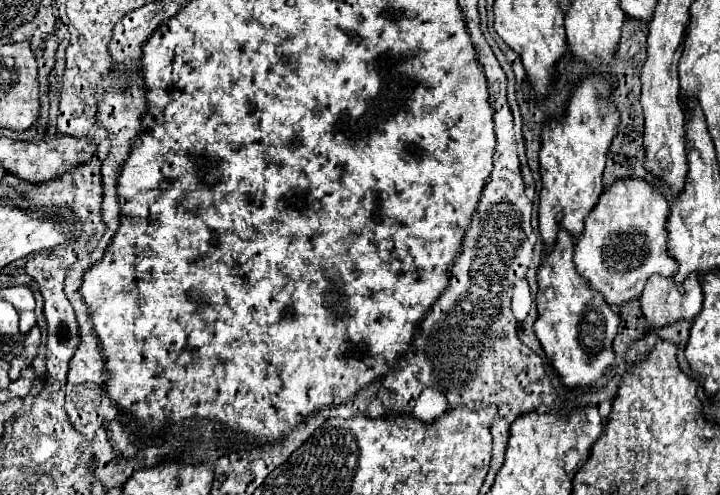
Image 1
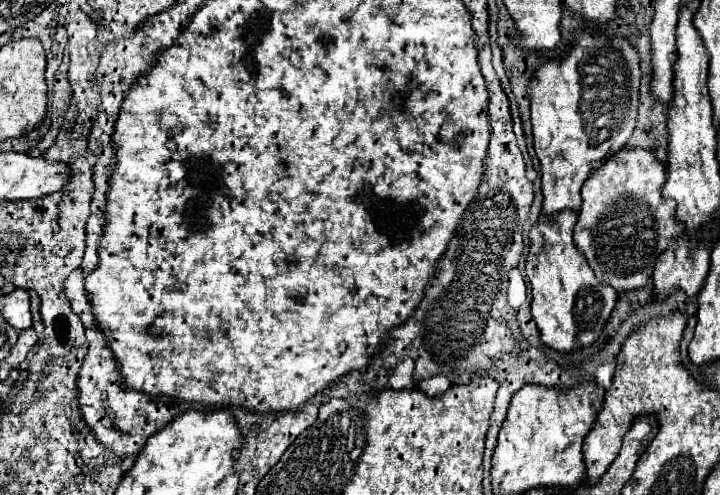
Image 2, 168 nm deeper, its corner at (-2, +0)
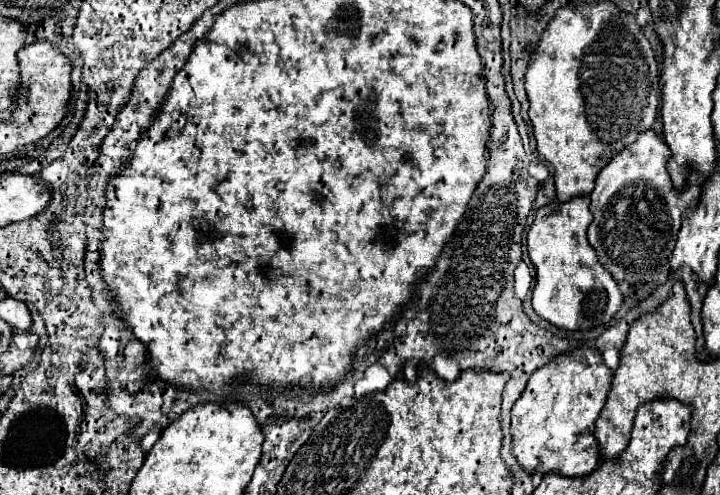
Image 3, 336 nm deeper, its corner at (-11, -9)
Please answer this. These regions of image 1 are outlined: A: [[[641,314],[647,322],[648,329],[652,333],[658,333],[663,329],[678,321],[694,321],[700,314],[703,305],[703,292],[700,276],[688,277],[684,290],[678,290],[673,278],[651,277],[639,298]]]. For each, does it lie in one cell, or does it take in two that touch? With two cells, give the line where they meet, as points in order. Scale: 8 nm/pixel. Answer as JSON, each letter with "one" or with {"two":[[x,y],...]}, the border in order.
{"A":"one"}

